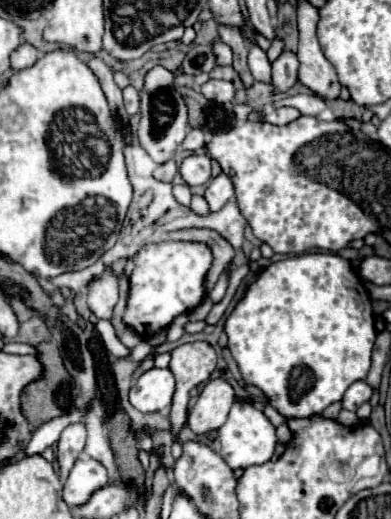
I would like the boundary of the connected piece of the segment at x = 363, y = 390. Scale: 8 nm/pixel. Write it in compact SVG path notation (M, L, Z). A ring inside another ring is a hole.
M356 381L344 393L342 407L348 409L348 411L356 411L362 403L366 403L370 399L370 395L372 395L372 387L366 385L366 381Z

